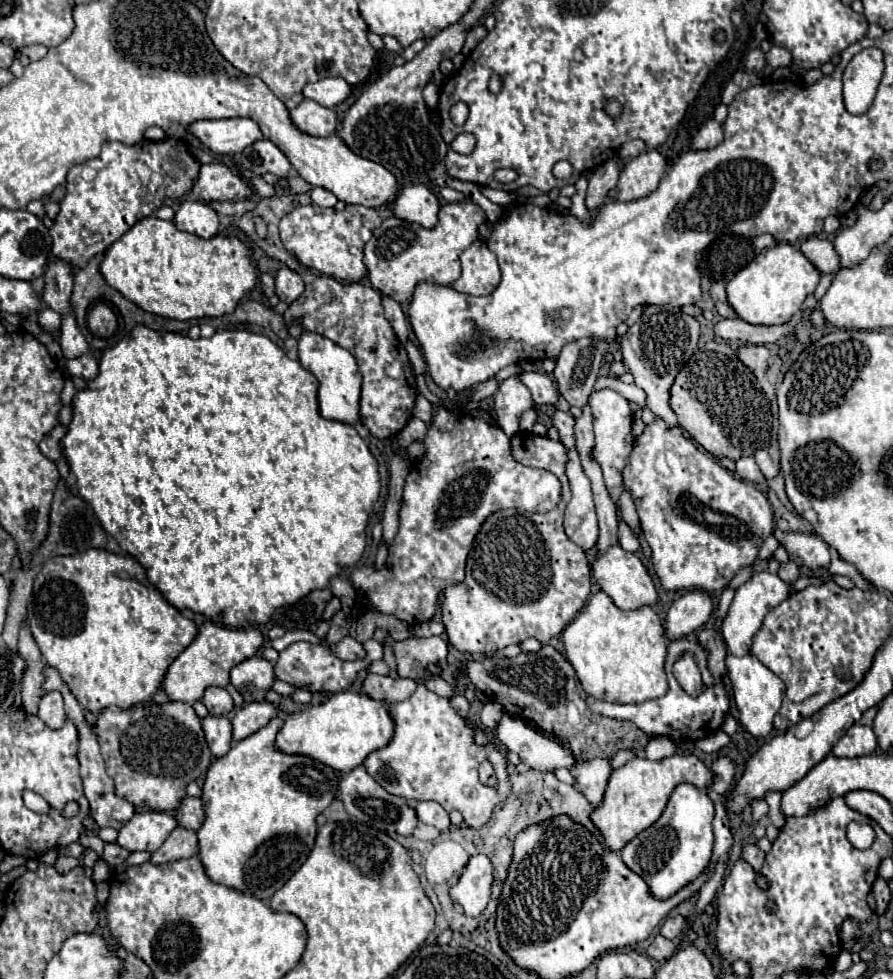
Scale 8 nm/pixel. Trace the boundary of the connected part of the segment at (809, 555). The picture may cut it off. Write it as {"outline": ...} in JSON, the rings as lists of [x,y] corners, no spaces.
{"outline":[[[774,528],[773,536],[785,544],[789,558],[807,568],[829,568],[829,546],[819,536],[809,534],[785,534]]]}

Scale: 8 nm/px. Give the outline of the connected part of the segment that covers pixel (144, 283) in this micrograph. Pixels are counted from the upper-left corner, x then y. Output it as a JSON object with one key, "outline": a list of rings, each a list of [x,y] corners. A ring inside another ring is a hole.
{"outline":[[[153,216],[139,220],[109,246],[101,264],[101,274],[109,286],[121,290],[121,294],[139,308],[173,320],[231,314],[257,282],[251,250],[237,236],[217,234],[205,240],[177,230],[173,222]]]}

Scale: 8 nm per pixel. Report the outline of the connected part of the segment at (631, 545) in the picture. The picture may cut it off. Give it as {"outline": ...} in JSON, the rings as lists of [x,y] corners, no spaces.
{"outline":[[[617,518],[617,522],[619,522],[619,544],[621,544],[621,548],[627,550],[627,552],[637,552],[639,540],[635,538],[635,534],[627,526],[627,522],[623,518]]]}

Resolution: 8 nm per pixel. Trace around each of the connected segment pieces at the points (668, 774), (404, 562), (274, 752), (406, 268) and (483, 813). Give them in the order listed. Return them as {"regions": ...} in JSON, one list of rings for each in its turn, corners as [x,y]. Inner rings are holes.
{"regions":[[[[673,754],[661,760],[647,760],[637,756],[611,774],[603,804],[595,808],[591,820],[601,830],[607,848],[621,850],[639,832],[643,832],[645,828],[649,828],[653,822],[659,820],[677,784],[689,782],[703,790],[703,788],[711,788],[713,780],[715,780],[715,774],[705,766],[701,758],[693,754]]],[[[421,394],[417,396],[413,416],[429,424],[425,436],[427,452],[421,460],[413,464],[405,482],[403,506],[399,510],[401,524],[387,558],[387,564],[391,564],[393,570],[387,568],[375,570],[373,566],[369,566],[369,568],[359,568],[351,574],[351,582],[359,590],[359,596],[363,598],[365,604],[369,604],[373,610],[379,610],[381,614],[393,614],[399,620],[407,622],[409,626],[417,626],[425,620],[431,620],[437,612],[437,602],[445,592],[445,588],[463,582],[465,560],[471,550],[471,544],[483,522],[493,512],[505,508],[517,508],[517,510],[545,514],[553,510],[561,500],[559,478],[549,470],[523,466],[517,460],[513,460],[511,438],[505,436],[505,432],[497,424],[431,404]]],[[[275,716],[259,732],[241,742],[233,742],[231,750],[209,766],[201,796],[207,808],[207,818],[197,830],[197,836],[201,848],[199,856],[207,876],[213,882],[253,894],[261,900],[269,900],[307,860],[317,834],[315,818],[331,804],[339,786],[337,772],[327,764],[301,754],[285,754],[275,746],[275,736],[283,722],[283,718]]],[[[447,202],[439,210],[439,222],[433,228],[405,222],[399,218],[385,218],[383,224],[373,230],[373,238],[365,246],[365,264],[369,268],[369,280],[375,290],[399,302],[407,302],[419,280],[431,280],[437,284],[453,284],[461,276],[459,256],[475,240],[479,240],[479,224],[487,220],[485,212],[473,202]]],[[[419,684],[411,698],[391,704],[389,712],[395,720],[395,734],[389,746],[371,752],[363,762],[369,776],[389,794],[403,796],[407,800],[435,800],[447,812],[459,810],[467,826],[481,828],[491,818],[493,808],[505,802],[511,794],[505,770],[507,760],[499,744],[489,742],[487,746],[475,746],[473,730],[457,716],[449,700],[427,690],[425,684]],[[485,760],[489,760],[495,770],[495,788],[479,782],[477,770]]]]}

